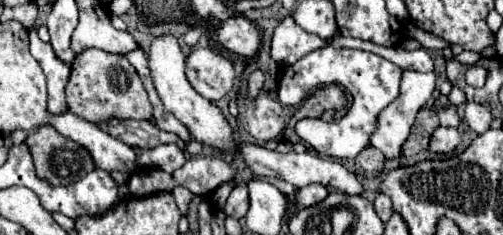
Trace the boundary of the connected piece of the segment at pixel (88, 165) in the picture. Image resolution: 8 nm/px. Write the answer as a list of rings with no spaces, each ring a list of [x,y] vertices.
[[[42,126],[36,132],[28,134],[26,138],[26,146],[30,148],[30,154],[34,158],[34,166],[36,166],[36,174],[50,182],[52,186],[64,186],[64,184],[72,184],[76,180],[80,180],[82,176],[86,176],[88,172],[94,170],[94,162],[92,156],[88,154],[88,150],[84,150],[82,146],[78,146],[76,142],[64,138],[62,134],[58,134],[52,126]]]

